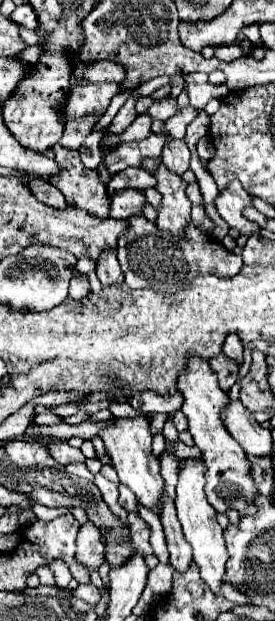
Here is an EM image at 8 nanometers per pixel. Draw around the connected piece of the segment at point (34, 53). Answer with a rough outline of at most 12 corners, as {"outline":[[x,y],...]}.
{"outline":[[26,47],[16,59],[34,65],[38,61],[40,47]]}

